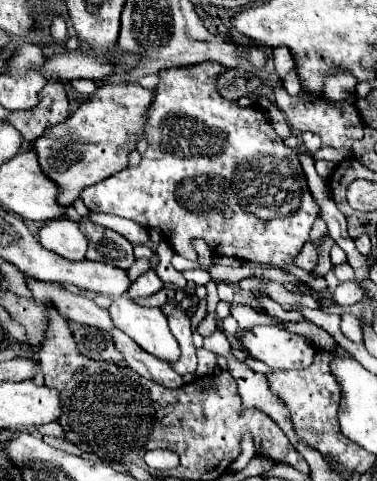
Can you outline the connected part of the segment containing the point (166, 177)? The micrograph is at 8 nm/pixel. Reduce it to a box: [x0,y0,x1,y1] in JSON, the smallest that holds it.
[81,62,327,291]

